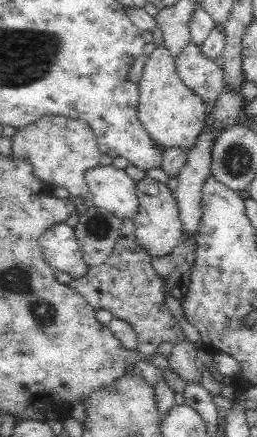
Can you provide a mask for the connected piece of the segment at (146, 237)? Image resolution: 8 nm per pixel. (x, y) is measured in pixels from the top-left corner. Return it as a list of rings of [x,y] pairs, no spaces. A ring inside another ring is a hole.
[[[149,177],[136,182],[136,189],[140,208],[133,218],[135,246],[144,250],[151,259],[169,256],[178,245],[183,233],[183,222],[178,216],[175,196],[167,189],[166,184]]]

